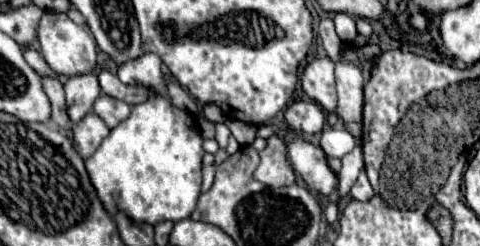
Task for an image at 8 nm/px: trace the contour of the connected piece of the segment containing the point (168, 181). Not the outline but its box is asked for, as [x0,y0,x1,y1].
[85,96,203,224]

